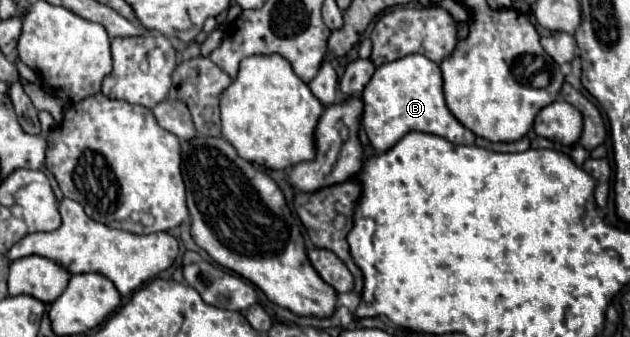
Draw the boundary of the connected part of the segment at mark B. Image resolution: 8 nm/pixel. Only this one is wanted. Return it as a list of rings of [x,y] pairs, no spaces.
[[[411,54],[387,64],[381,64],[365,86],[363,94],[363,116],[361,124],[371,146],[377,152],[387,152],[395,146],[407,132],[419,130],[429,132],[441,138],[447,138],[453,144],[473,144],[475,136],[449,112],[443,98],[443,78],[435,62],[421,54]]]

